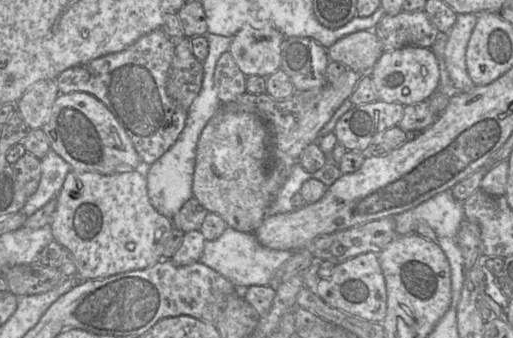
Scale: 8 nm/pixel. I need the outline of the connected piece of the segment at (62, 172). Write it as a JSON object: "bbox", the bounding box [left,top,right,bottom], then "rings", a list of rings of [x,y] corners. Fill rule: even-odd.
{"bbox":[21,149,72,217],"rings":[[[52,149],[41,160],[41,179],[34,194],[28,197],[21,212],[27,217],[57,198],[72,167]]]}

